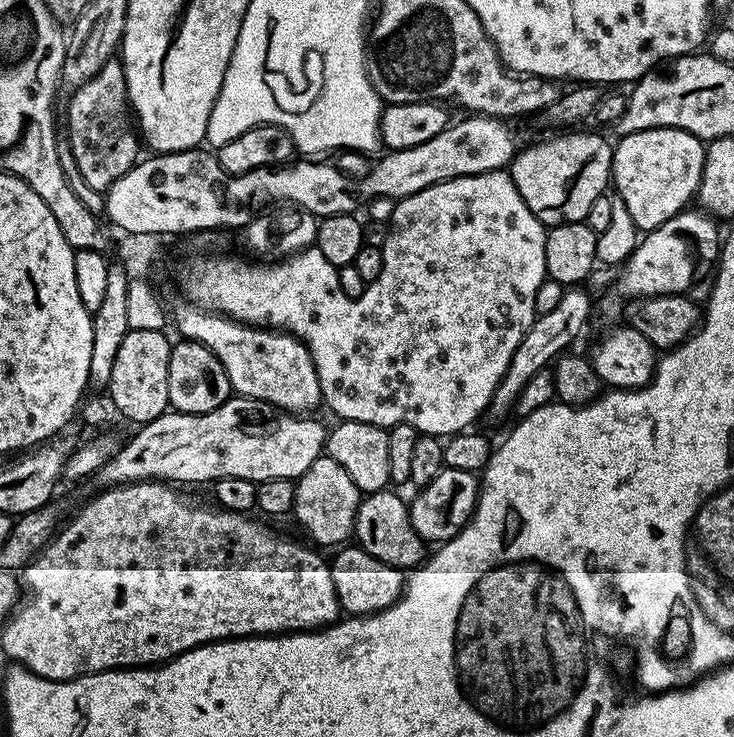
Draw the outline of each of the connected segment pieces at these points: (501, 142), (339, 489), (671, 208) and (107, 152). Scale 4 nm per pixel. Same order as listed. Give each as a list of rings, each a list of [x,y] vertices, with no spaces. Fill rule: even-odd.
[[[479,114],[465,115],[465,120],[449,123],[430,142],[422,142],[422,146],[410,146],[406,150],[392,150],[384,156],[364,176],[360,184],[360,192],[367,198],[387,198],[393,202],[402,196],[418,194],[418,190],[426,190],[443,180],[453,180],[459,176],[477,176],[483,172],[495,172],[511,165],[513,156],[517,155],[516,136],[507,128],[503,119],[495,116],[481,116]]]
[[[321,454],[312,463],[310,470],[306,470],[300,475],[299,480],[295,481],[295,486],[296,493],[291,515],[296,516],[297,522],[304,527],[305,534],[313,540],[311,541],[313,545],[336,544],[335,546],[340,546],[353,539],[362,494],[358,486],[354,486],[350,474],[346,474],[346,470],[342,470],[342,466],[334,462],[334,458]]]
[[[655,128],[620,136],[617,141],[612,149],[610,180],[615,195],[622,198],[641,233],[653,232],[693,203],[702,178],[706,147],[699,136],[677,128]]]
[[[113,58],[106,62],[94,78],[81,85],[71,93],[68,100],[68,132],[66,139],[71,144],[74,158],[77,159],[78,170],[82,177],[94,190],[107,193],[111,186],[122,174],[129,172],[141,159],[142,140],[134,127],[134,116],[128,103],[128,87],[124,78],[124,65],[119,59]]]

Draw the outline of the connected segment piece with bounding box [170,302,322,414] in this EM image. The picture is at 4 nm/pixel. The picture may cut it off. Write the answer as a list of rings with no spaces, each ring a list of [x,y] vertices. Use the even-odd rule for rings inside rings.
[[[180,302],[171,310],[170,320],[183,339],[193,340],[206,346],[222,362],[226,378],[237,396],[249,396],[251,400],[261,400],[277,410],[288,414],[308,414],[312,408],[321,407],[320,383],[308,347],[295,336],[279,330],[253,328],[251,324],[241,324],[229,316],[205,312],[194,304]]]

